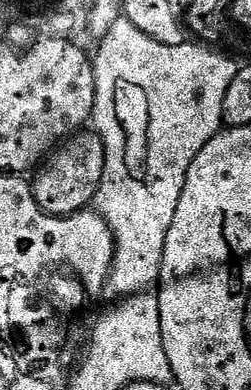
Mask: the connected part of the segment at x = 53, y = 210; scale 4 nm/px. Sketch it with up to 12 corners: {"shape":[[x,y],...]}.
{"shape":[[94,131],[67,138],[41,164],[32,193],[68,217],[95,200],[105,145]]}

